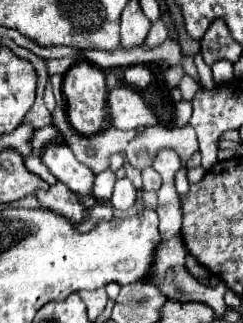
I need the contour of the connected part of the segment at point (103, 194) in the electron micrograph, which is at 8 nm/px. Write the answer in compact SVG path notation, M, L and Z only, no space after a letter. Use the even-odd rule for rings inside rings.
M104 170L100 174L96 174L94 182L92 182L92 194L98 198L98 200L104 200L108 202L110 196L112 196L112 188L114 188L114 172L112 170Z

